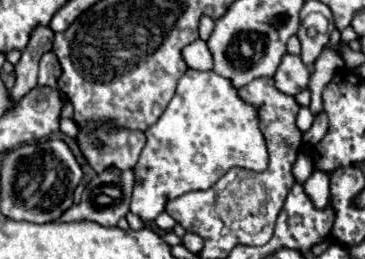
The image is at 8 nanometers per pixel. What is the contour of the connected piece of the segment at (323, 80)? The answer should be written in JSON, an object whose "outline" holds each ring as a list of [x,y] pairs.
{"outline":[[[327,46],[327,48],[321,52],[321,56],[315,60],[313,68],[311,68],[311,82],[309,82],[311,106],[309,106],[309,108],[311,108],[313,114],[321,112],[321,108],[323,108],[323,104],[321,104],[321,92],[323,92],[323,88],[329,84],[331,76],[333,76],[339,68],[343,68],[341,56],[337,54],[335,48],[329,48],[329,46]]]}

